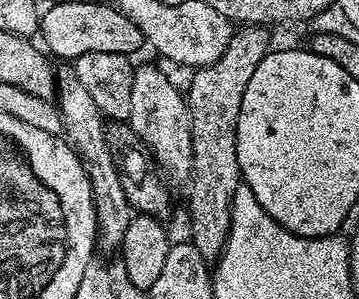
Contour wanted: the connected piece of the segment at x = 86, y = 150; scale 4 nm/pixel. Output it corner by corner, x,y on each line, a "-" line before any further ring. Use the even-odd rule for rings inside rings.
61,65
58,70
58,109
64,120
63,137
67,139
76,155
80,158
82,168
90,180
94,212
96,213
96,235
94,242
104,250
119,251
124,245
126,228
130,224
134,213
130,200
126,200
126,192
122,188
121,169
117,155
112,155
108,147
108,134
104,131
105,119
100,113
98,104
90,97
90,92
82,88
73,67
-
97,242
97,243
96,243

